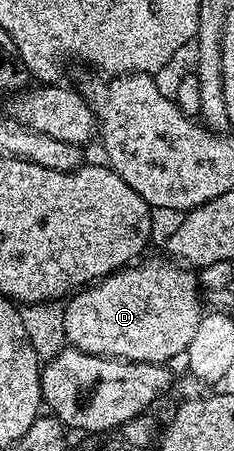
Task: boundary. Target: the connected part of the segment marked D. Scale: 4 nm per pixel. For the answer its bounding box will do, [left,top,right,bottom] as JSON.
[64,258,205,364]

